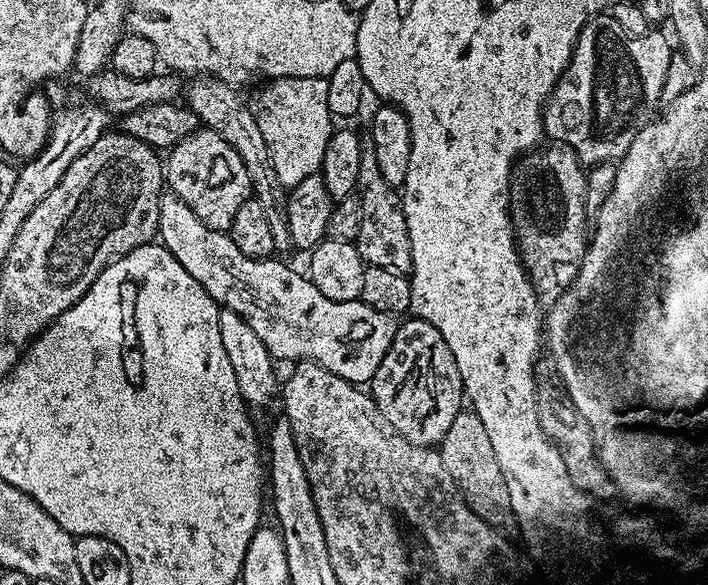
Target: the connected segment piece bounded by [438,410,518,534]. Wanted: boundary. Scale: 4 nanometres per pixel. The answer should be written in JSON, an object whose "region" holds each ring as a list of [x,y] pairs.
{"region":[[[471,410],[456,412],[439,442],[438,451],[447,473],[457,484],[461,498],[469,504],[470,510],[499,533],[515,533],[518,525],[510,506],[506,478],[502,478],[502,466],[498,466],[498,458],[494,458],[494,446],[490,446],[490,438],[482,427],[482,418],[478,418],[478,414]]]}

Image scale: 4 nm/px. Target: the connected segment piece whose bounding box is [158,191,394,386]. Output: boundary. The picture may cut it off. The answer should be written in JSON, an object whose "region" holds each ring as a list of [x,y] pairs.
{"region":[[[165,191],[160,197],[160,205],[158,206],[158,240],[159,243],[164,245],[166,250],[170,250],[170,254],[174,254],[174,258],[178,258],[178,262],[182,262],[182,266],[186,266],[186,271],[190,273],[190,278],[194,278],[197,286],[204,288],[206,294],[210,294],[210,298],[214,298],[217,304],[234,310],[242,318],[246,318],[250,330],[254,330],[254,334],[258,334],[258,338],[262,338],[262,346],[266,346],[266,350],[271,354],[273,361],[288,360],[287,362],[295,362],[297,360],[313,360],[318,366],[338,374],[338,378],[346,378],[346,382],[351,384],[364,386],[371,381],[372,375],[375,374],[377,366],[380,365],[382,358],[386,354],[388,343],[392,340],[394,324],[393,321],[388,321],[391,320],[389,313],[374,310],[361,299],[351,300],[350,302],[334,302],[330,298],[326,298],[326,294],[322,294],[322,290],[318,290],[318,286],[314,286],[314,282],[308,279],[303,271],[295,272],[290,265],[276,260],[280,258],[255,260],[246,254],[242,254],[242,250],[238,250],[238,246],[234,246],[232,237],[228,232],[210,230],[210,226],[203,224],[198,218],[198,214],[194,214],[194,210],[190,210],[190,206],[186,206],[186,202],[182,202],[182,198],[178,198],[169,191]]]}

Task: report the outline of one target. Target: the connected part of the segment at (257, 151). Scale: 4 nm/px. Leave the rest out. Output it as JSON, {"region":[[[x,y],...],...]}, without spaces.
{"region":[[[201,75],[192,85],[187,85],[187,107],[198,114],[201,125],[211,132],[216,132],[234,150],[238,150],[238,158],[242,158],[242,166],[246,166],[246,174],[250,177],[252,196],[262,206],[266,213],[268,225],[274,238],[276,252],[289,251],[292,248],[290,230],[286,226],[286,202],[288,197],[282,182],[278,182],[278,174],[274,171],[274,162],[270,162],[270,150],[266,141],[262,138],[262,130],[258,130],[258,122],[254,122],[254,114],[251,107],[242,97],[236,93],[237,89],[231,84],[225,84],[223,80],[217,80],[215,76]]]}

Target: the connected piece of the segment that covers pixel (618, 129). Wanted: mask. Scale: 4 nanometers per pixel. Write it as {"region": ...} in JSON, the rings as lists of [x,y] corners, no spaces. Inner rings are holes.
{"region":[[[597,14],[589,16],[582,26],[580,36],[576,39],[576,47],[572,53],[572,63],[566,69],[567,78],[552,90],[550,97],[553,106],[545,107],[544,130],[553,141],[573,148],[585,165],[593,166],[616,162],[627,152],[637,129],[628,128],[628,123],[640,112],[641,121],[649,121],[657,111],[662,100],[663,83],[666,81],[667,70],[674,57],[674,48],[669,40],[660,33],[660,30],[650,30],[644,36],[626,34],[622,26],[610,14]]]}

